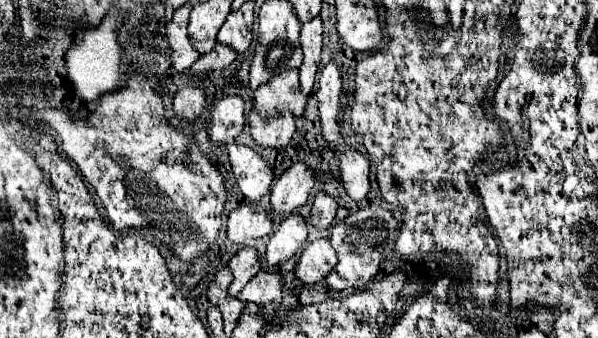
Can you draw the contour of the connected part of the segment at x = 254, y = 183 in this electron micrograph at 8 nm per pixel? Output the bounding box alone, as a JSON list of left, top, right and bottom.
[227,142,273,202]

